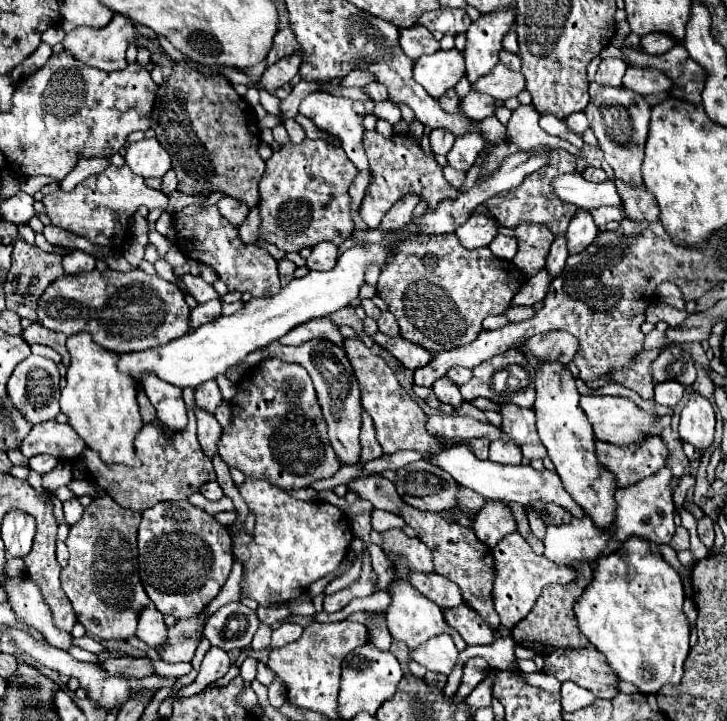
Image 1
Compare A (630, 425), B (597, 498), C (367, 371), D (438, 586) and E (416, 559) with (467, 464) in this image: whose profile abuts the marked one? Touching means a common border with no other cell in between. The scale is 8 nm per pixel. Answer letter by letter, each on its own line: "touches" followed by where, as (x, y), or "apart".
A: apart
B: touches (570, 494)
C: touches (438, 451)
D: apart
E: apart

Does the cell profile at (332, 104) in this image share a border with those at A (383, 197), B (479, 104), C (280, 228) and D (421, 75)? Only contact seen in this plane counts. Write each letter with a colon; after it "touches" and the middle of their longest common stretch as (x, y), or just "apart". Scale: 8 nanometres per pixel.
A: touches (368, 183)
B: apart
C: touches (352, 183)
D: apart

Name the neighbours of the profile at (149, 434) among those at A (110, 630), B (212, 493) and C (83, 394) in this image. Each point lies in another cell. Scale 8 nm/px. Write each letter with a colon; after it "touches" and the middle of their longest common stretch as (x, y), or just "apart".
A: touches (120, 504)
B: touches (206, 482)
C: touches (120, 463)

